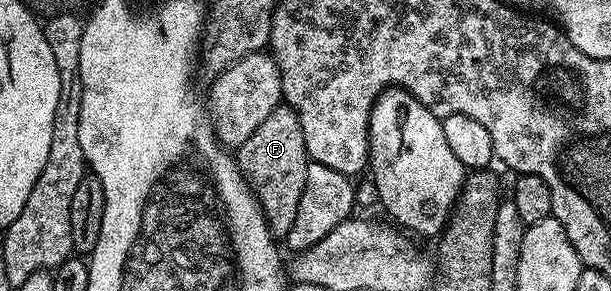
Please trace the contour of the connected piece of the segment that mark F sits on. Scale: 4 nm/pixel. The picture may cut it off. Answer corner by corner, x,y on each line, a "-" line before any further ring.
281,104
274,112
270,112
270,116
266,116
266,120
262,120
262,124
258,124
258,128
254,128
250,137
238,147
238,161
254,189
264,217
268,219
272,237
277,240
287,239
290,224
294,224
294,216
298,216
298,200
302,200
302,188
306,188
306,168
310,161
306,144
302,140
302,124
296,111
287,104

